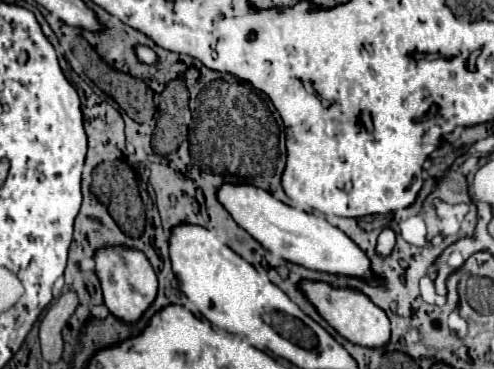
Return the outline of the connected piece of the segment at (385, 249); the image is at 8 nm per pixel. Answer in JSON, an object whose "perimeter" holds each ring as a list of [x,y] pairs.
{"perimeter":[[[385,227],[379,233],[379,239],[377,239],[377,255],[379,257],[389,257],[393,247],[395,247],[395,233],[393,233],[393,229]]]}

